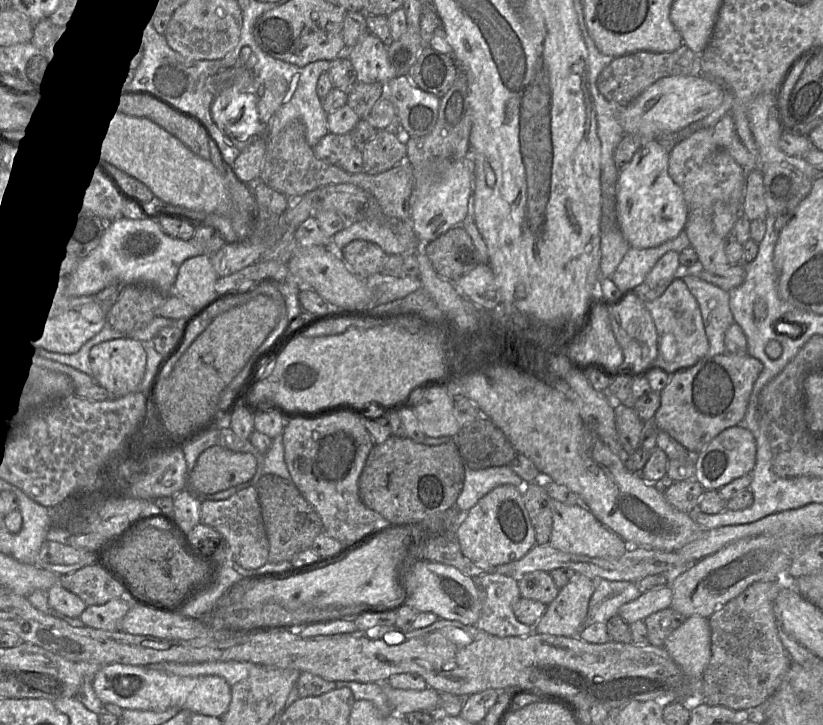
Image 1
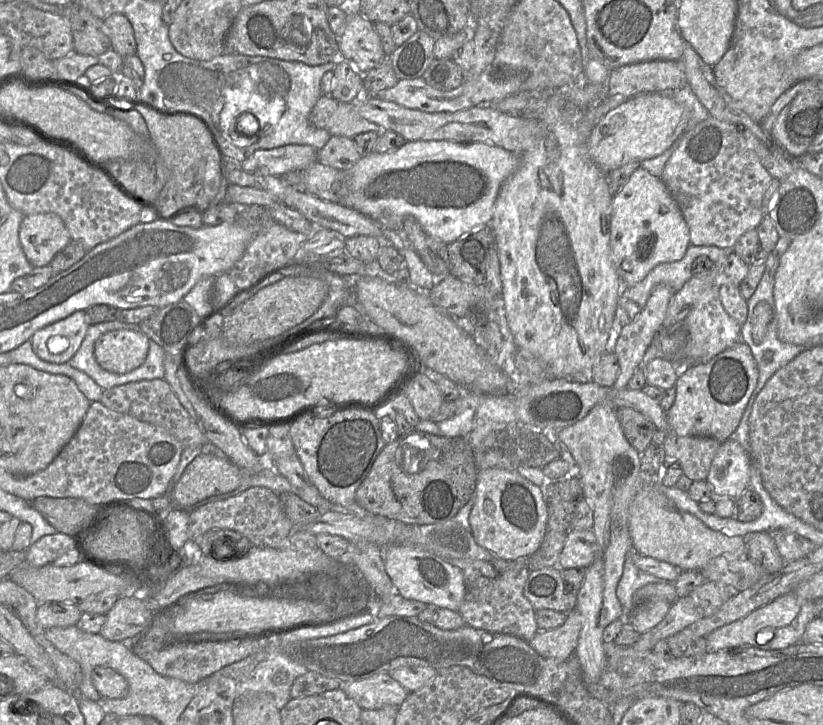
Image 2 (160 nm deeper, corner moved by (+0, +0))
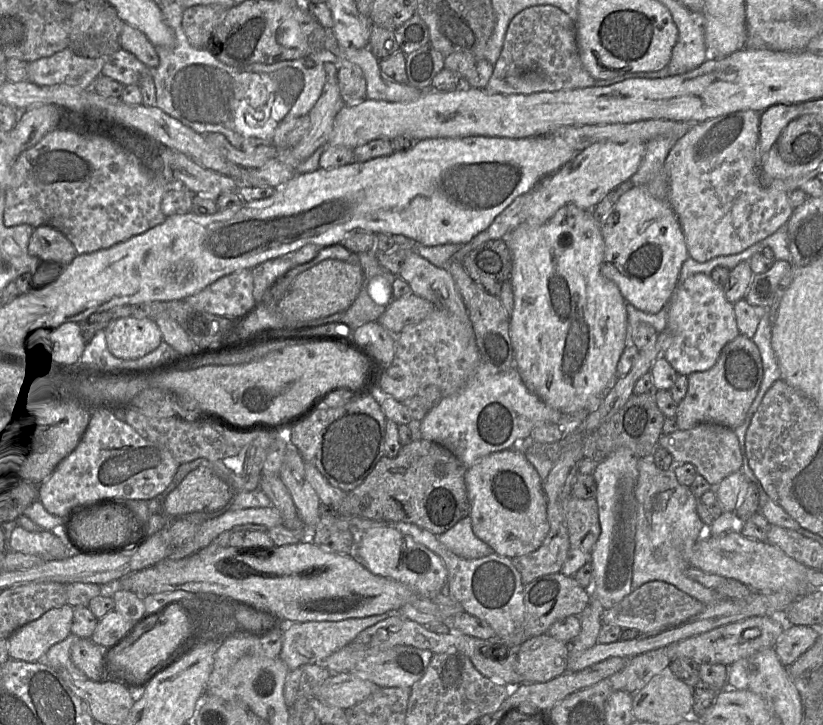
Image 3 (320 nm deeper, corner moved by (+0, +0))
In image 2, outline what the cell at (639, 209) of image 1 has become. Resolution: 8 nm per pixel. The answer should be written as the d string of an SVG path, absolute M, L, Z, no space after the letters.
M638 167L621 190L612 197L610 219L611 258L623 287L634 286L660 263L674 262L683 258L690 245L690 231L676 200L662 181L648 170Z

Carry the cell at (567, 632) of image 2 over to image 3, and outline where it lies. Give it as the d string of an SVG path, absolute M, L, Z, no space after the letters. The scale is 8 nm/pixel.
M549 634L533 636L516 649L516 670L523 683L547 682L567 671L568 651L568 644Z

